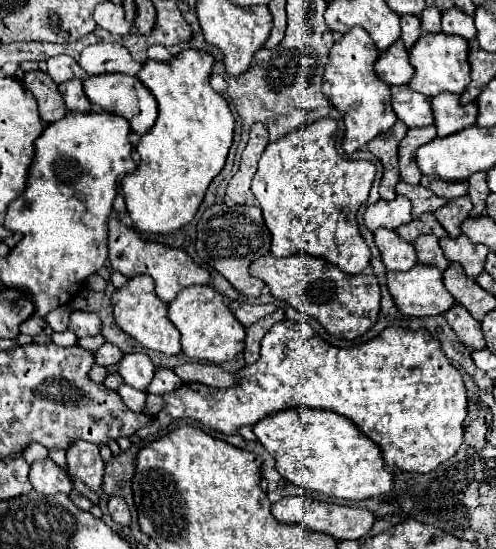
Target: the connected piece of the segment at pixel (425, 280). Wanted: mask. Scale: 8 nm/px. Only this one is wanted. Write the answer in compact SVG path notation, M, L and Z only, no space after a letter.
M416 264L408 272L388 272L388 290L406 316L436 316L454 306L454 298L442 282L442 272L426 264Z

